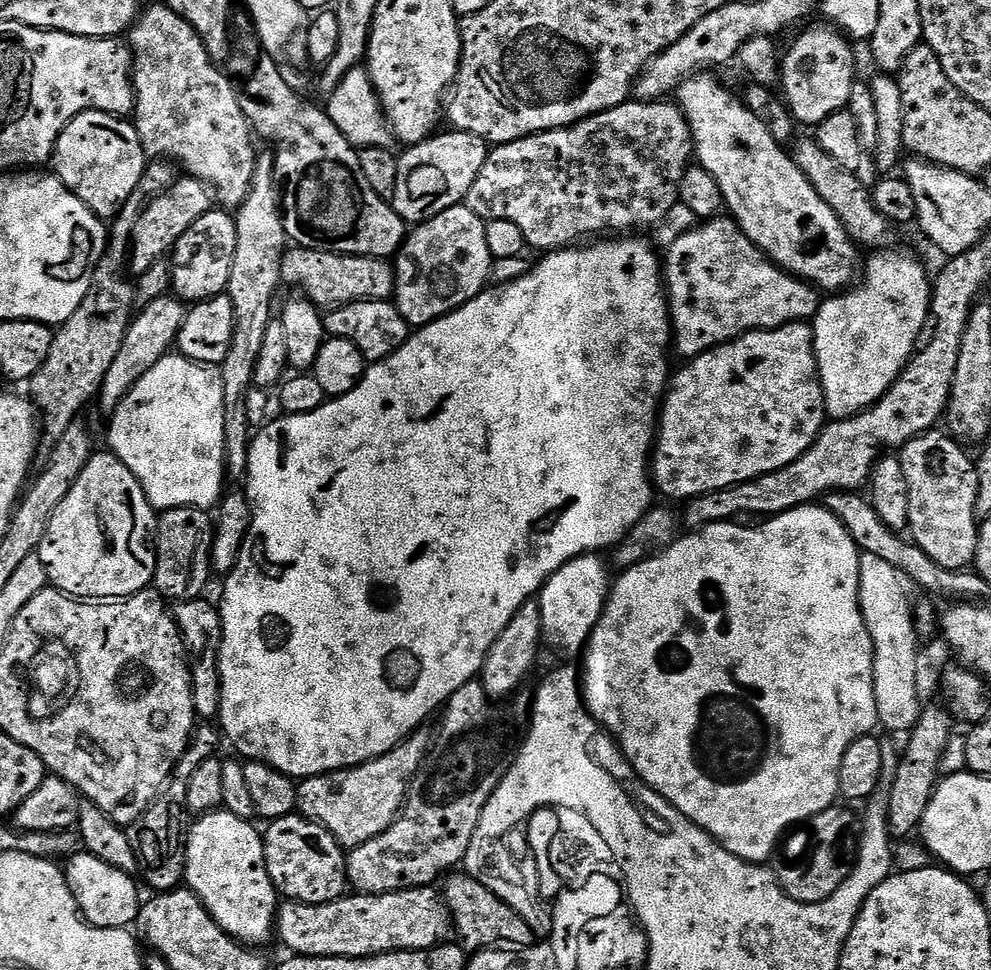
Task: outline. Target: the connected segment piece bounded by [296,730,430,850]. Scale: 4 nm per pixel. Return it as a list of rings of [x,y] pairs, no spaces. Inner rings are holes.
[[[417,730],[412,735],[407,736],[404,740],[400,741],[398,746],[394,746],[386,754],[382,754],[378,758],[368,760],[364,764],[357,764],[355,766],[349,766],[339,769],[334,772],[324,772],[321,776],[306,776],[303,777],[296,785],[296,812],[301,816],[305,816],[307,820],[314,820],[316,823],[321,824],[326,830],[330,830],[330,834],[334,834],[334,838],[340,843],[341,848],[345,850],[351,850],[362,846],[366,842],[370,842],[374,838],[378,838],[390,825],[396,821],[397,816],[400,815],[401,810],[404,809],[404,800],[408,796],[408,787],[412,784],[412,779],[420,773],[420,768],[424,764],[424,757],[428,754],[430,747],[430,736],[424,733],[424,730]]]

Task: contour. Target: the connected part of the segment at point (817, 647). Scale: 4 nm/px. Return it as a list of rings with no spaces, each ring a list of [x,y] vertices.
[[[805,506],[803,508],[791,508],[788,512],[782,512],[778,516],[765,519],[760,522],[757,528],[747,528],[744,522],[725,522],[722,524],[711,524],[705,528],[698,528],[681,535],[670,547],[664,551],[656,553],[641,564],[635,564],[632,568],[621,571],[620,576],[615,577],[611,585],[608,600],[604,604],[604,613],[600,615],[600,620],[589,638],[586,651],[583,653],[584,668],[582,667],[582,695],[585,704],[588,705],[588,713],[596,719],[601,728],[607,730],[614,737],[619,749],[632,764],[632,768],[645,782],[653,788],[662,798],[671,802],[672,807],[687,818],[693,820],[697,826],[709,832],[713,838],[721,844],[732,856],[737,856],[740,860],[749,862],[764,862],[771,857],[777,844],[781,843],[784,831],[791,824],[799,825],[807,822],[813,816],[824,812],[827,808],[833,807],[837,803],[840,787],[838,786],[838,770],[842,762],[842,754],[859,736],[869,735],[877,727],[876,719],[876,699],[874,698],[874,682],[872,681],[872,671],[874,670],[874,654],[872,653],[872,639],[866,630],[866,622],[862,618],[860,609],[860,557],[862,553],[850,538],[850,534],[830,514],[823,506]]]

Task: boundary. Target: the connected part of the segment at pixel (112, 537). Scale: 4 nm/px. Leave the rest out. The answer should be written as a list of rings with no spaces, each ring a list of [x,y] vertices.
[[[97,451],[89,458],[82,474],[78,474],[78,482],[74,482],[74,486],[70,486],[70,494],[66,494],[66,498],[62,498],[62,506],[58,506],[58,510],[54,510],[54,518],[50,518],[50,526],[46,526],[46,534],[42,538],[38,549],[38,554],[46,566],[49,585],[55,588],[57,592],[64,592],[67,596],[85,602],[119,602],[132,596],[153,583],[152,575],[156,569],[154,533],[158,519],[157,509],[153,508],[152,503],[146,498],[138,478],[134,478],[134,474],[130,474],[130,470],[126,470],[124,463],[117,456],[112,455],[111,451],[103,451]]]

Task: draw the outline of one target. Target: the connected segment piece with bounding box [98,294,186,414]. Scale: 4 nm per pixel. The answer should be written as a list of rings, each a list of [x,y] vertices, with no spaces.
[[[172,294],[160,296],[135,313],[132,325],[122,342],[122,350],[118,350],[118,358],[114,358],[110,370],[106,370],[106,378],[98,393],[98,404],[100,400],[100,408],[105,414],[115,412],[116,407],[128,397],[131,388],[140,381],[142,374],[146,374],[146,370],[154,370],[156,363],[173,351],[185,315],[185,301]]]

